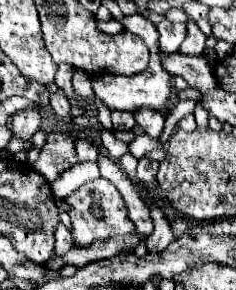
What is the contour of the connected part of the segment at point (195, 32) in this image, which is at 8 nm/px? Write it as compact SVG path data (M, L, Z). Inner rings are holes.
M188 19L188 37L182 43L182 53L190 53L190 55L202 55L204 53L204 41L206 35L200 31L200 27L196 25L194 19Z

